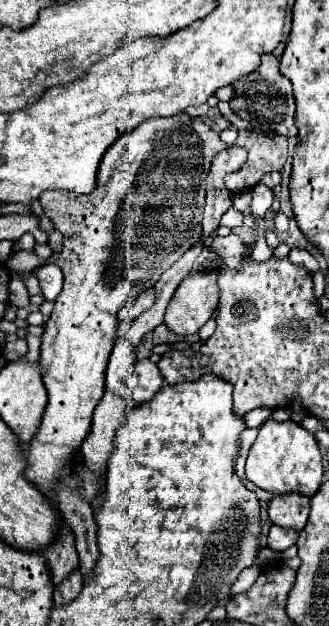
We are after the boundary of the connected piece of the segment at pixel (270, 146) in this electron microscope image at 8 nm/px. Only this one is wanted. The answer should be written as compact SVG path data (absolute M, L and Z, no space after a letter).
M246 131L246 133L240 135L236 145L246 145L250 151L248 151L246 165L240 171L226 177L226 185L234 193L240 193L240 191L254 187L256 183L260 183L264 173L280 171L284 161L286 161L288 141L282 135L270 137L266 133L256 131L250 137L250 133Z

